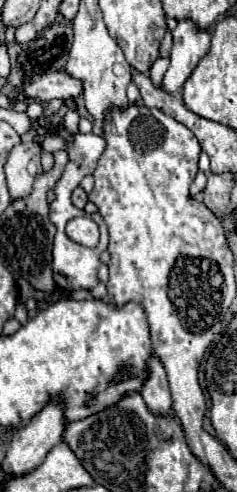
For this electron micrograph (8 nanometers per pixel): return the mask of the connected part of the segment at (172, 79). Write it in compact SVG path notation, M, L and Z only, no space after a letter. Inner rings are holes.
M192 19L178 21L170 53L170 69L166 71L162 81L162 87L168 93L182 89L184 81L194 71L198 61L208 53L210 37L212 37L212 27L200 29Z

